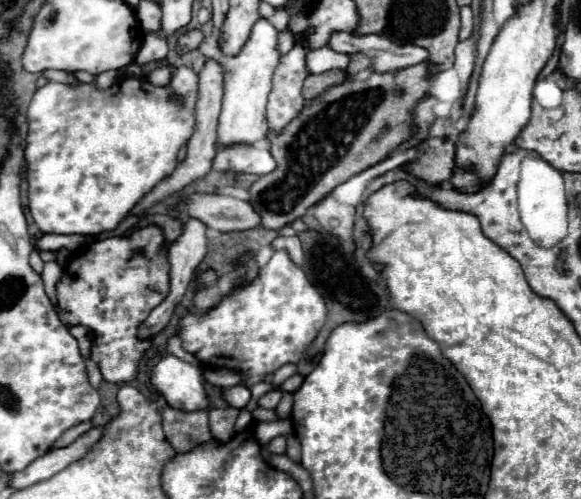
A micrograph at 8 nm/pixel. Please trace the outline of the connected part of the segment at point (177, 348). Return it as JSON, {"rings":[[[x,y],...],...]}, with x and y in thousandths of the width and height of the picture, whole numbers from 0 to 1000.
{"rings":[[[303,671],[289,675],[286,695],[289,695],[289,703],[293,703],[296,711],[303,711],[303,715],[310,715],[310,719],[317,719],[317,723],[327,723],[327,727],[334,727],[334,731],[341,731],[341,735],[344,735],[344,727],[341,727],[327,707],[320,707],[320,703],[313,699],[313,683],[310,683]]]}

